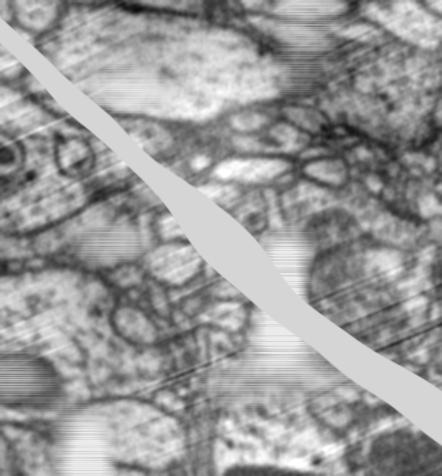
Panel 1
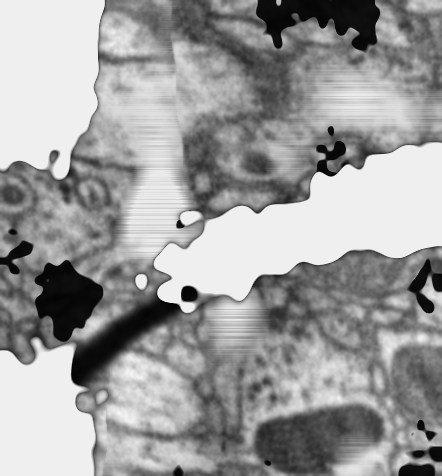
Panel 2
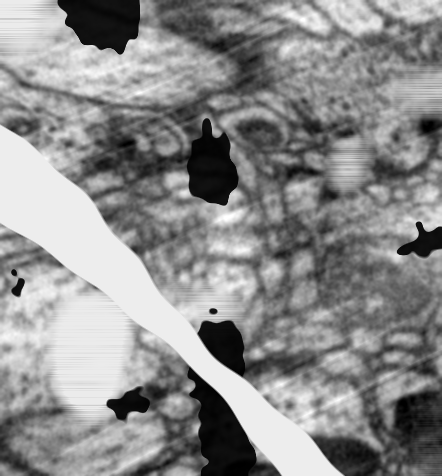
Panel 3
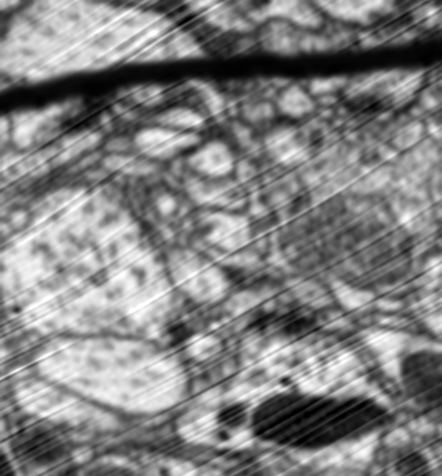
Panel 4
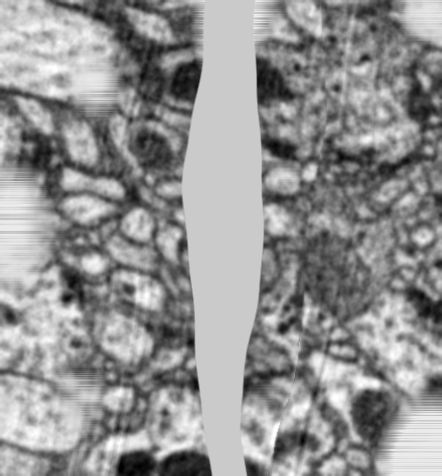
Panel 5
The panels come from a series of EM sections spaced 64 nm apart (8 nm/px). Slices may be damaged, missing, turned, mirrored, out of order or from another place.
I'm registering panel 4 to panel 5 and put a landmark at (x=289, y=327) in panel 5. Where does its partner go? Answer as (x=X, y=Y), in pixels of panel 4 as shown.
(x=314, y=261)

